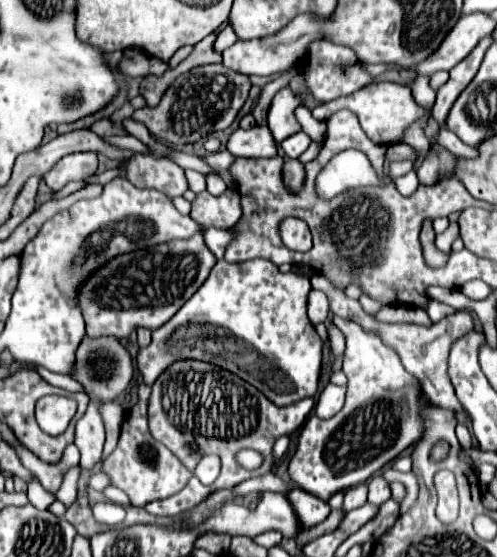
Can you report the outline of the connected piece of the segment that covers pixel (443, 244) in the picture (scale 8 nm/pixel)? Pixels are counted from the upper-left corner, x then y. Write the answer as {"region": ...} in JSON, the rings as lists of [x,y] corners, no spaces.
{"region":[[[452,221],[450,227],[448,227],[444,233],[436,235],[436,245],[438,245],[438,249],[444,251],[444,253],[450,253],[450,245],[452,245],[452,241],[454,241],[456,237],[458,237],[458,223]]]}

